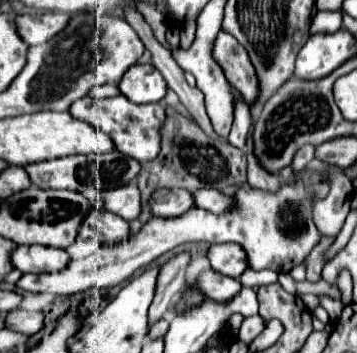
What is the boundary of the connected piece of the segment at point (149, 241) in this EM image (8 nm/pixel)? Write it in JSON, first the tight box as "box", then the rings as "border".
{"box":[17,176,327,294],"border":[[[305,176],[305,180],[307,180],[305,184],[285,184],[275,194],[253,190],[249,188],[249,184],[243,184],[235,192],[235,210],[229,214],[213,216],[211,212],[193,208],[185,212],[185,216],[177,218],[151,218],[141,228],[139,234],[133,234],[133,240],[129,240],[127,244],[101,246],[91,256],[71,262],[69,268],[65,268],[65,272],[53,272],[45,276],[23,274],[17,286],[27,292],[51,292],[51,294],[77,294],[91,288],[113,288],[129,280],[135,270],[147,266],[161,254],[177,248],[179,244],[197,242],[197,240],[205,240],[211,244],[237,242],[247,252],[249,268],[253,270],[269,268],[275,272],[283,272],[287,262],[287,272],[289,272],[293,266],[305,260],[305,256],[319,240],[319,232],[311,220],[309,194],[325,196],[327,188],[321,176]]]}

